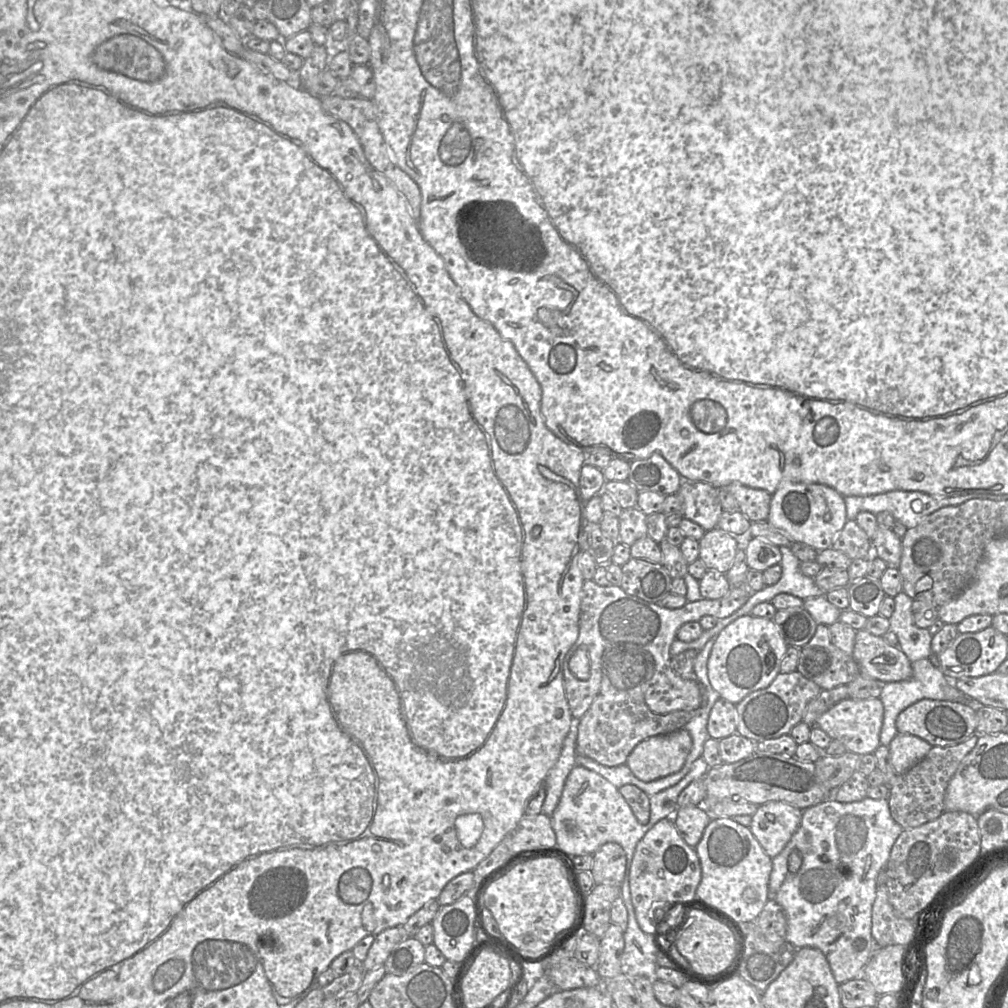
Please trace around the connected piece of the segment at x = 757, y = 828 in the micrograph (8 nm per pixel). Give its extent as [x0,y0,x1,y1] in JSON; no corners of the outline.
[749,801,802,858]

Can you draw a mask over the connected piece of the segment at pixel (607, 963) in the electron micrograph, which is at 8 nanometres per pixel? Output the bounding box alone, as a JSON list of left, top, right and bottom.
[595,923,624,981]

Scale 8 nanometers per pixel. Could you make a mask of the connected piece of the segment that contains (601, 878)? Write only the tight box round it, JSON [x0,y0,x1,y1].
[591,842,627,885]

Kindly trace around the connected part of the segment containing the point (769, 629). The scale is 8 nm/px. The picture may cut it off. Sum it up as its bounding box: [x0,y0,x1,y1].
[708,616,788,705]

